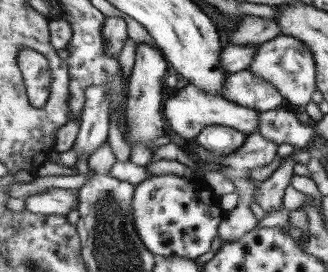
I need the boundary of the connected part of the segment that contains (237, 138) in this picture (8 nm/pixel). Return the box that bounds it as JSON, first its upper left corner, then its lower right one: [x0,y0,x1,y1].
[196,125,248,156]

